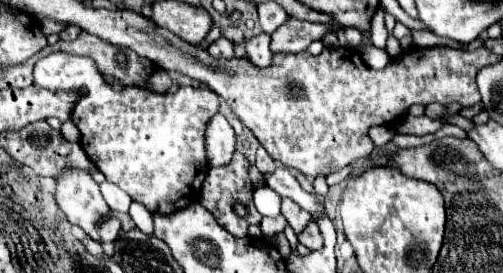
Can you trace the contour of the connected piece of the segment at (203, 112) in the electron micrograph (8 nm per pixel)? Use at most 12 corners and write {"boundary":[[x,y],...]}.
{"boundary":[[51,53],[33,83],[71,121],[105,179],[151,213],[199,199],[211,89],[117,93]]}

